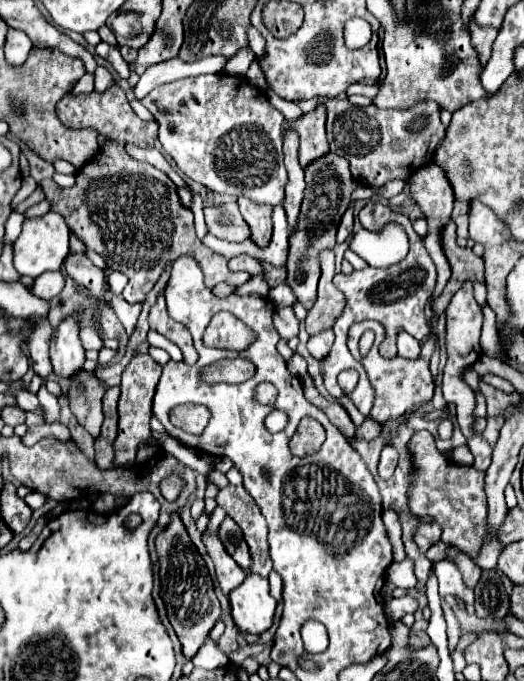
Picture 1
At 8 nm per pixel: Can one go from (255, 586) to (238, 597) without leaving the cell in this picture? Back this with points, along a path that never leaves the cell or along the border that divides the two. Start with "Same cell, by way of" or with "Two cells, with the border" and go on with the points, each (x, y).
Same cell, by way of (246, 592)

